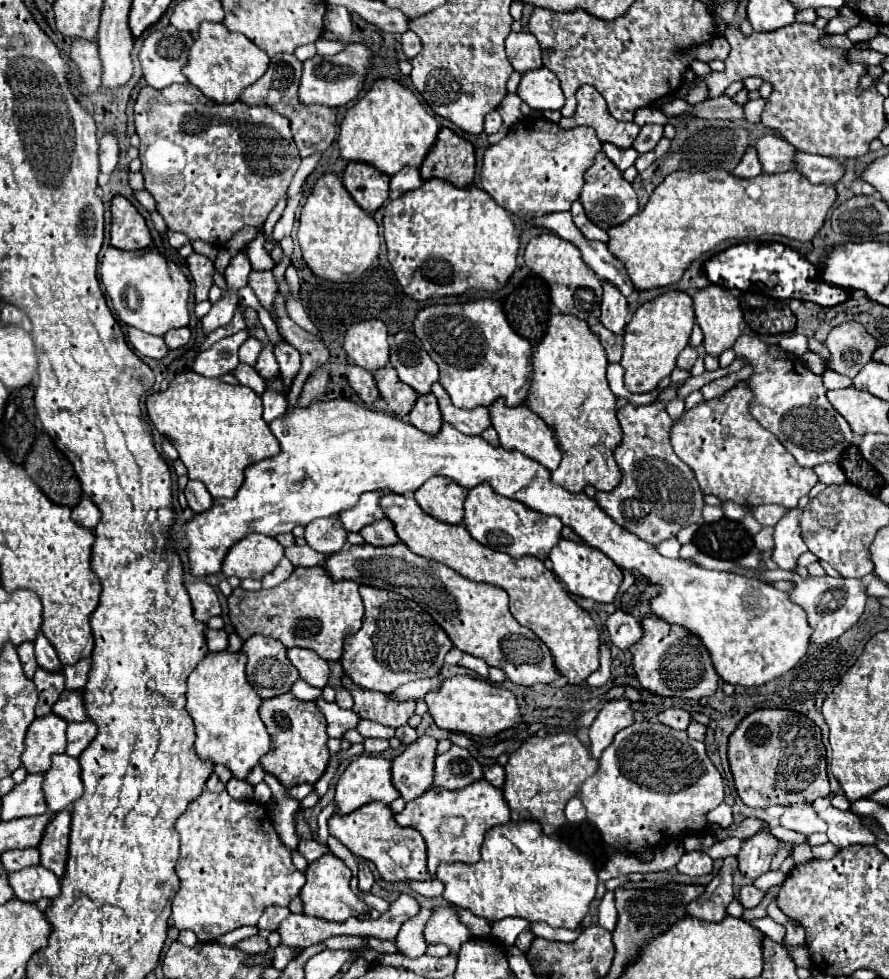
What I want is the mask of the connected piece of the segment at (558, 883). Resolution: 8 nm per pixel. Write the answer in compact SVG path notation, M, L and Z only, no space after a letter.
M522 820L508 822L502 826L494 826L482 844L482 858L476 864L440 864L436 878L444 882L444 898L458 906L466 908L472 914L486 920L502 920L502 918L524 918L528 922L546 922L552 928L568 928L576 930L582 918L588 914L590 902L596 896L598 874L594 864L584 856L574 852L568 844L558 838L546 836L538 822Z

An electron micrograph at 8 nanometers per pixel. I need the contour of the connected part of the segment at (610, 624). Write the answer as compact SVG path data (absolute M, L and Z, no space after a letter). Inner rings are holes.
M616 610L614 614L610 614L606 620L606 628L608 628L612 644L618 646L620 650L628 650L642 636L640 622L624 610Z

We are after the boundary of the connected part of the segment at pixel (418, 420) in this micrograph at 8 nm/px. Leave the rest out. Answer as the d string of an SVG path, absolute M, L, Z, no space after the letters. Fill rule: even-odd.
M434 394L420 396L408 416L410 416L410 424L426 434L436 436L442 428L442 414L438 410L438 402Z

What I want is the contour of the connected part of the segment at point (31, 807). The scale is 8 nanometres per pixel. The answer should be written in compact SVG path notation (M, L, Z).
M28 774L22 784L16 784L14 790L2 798L4 822L14 818L44 814L48 810L42 794L42 780L44 780L44 774Z

